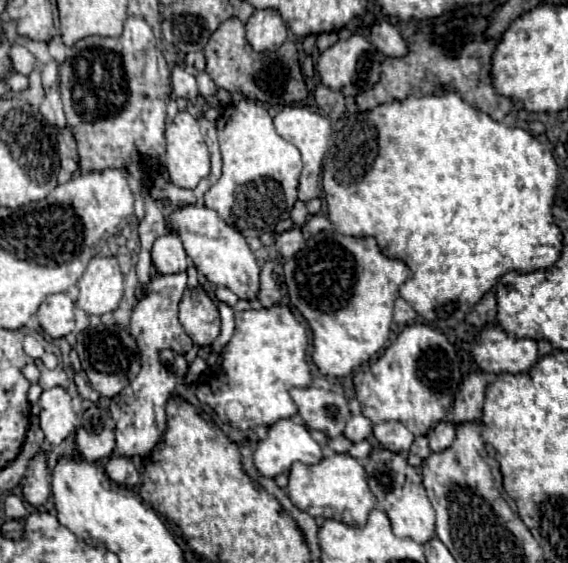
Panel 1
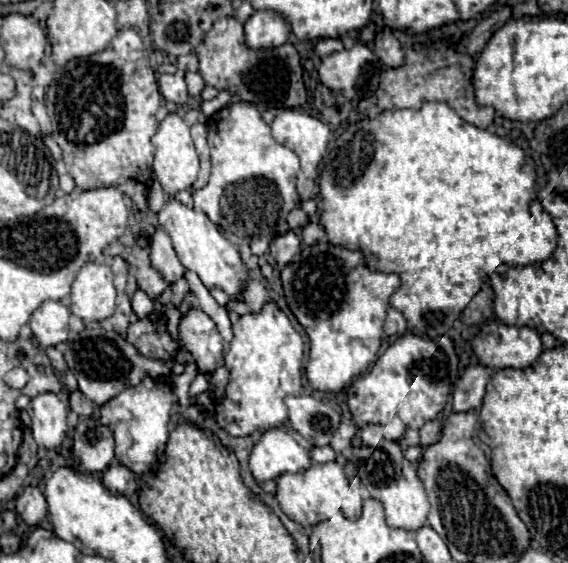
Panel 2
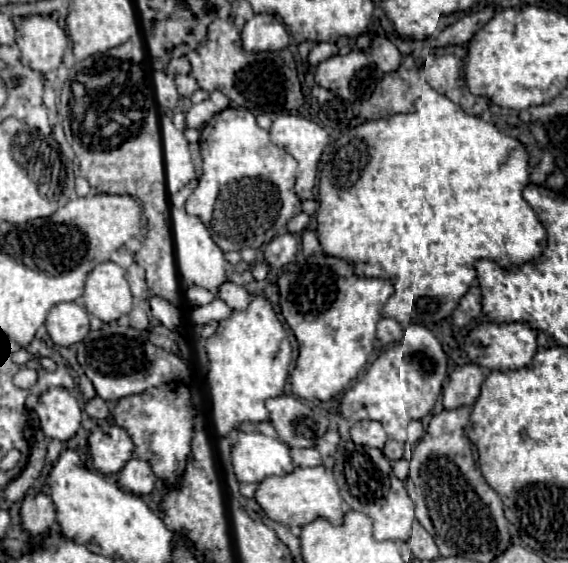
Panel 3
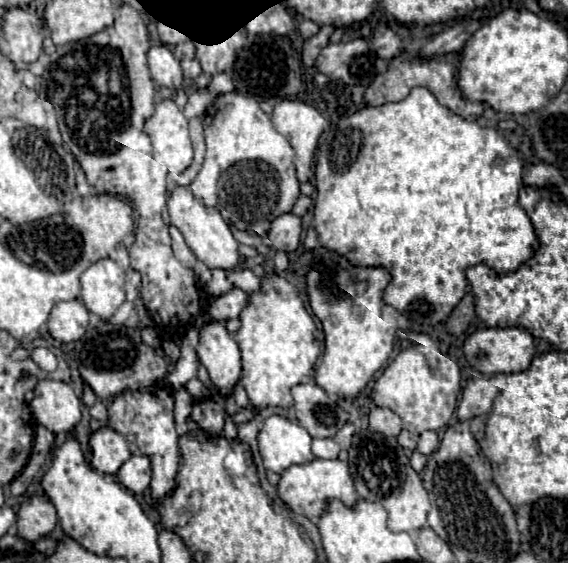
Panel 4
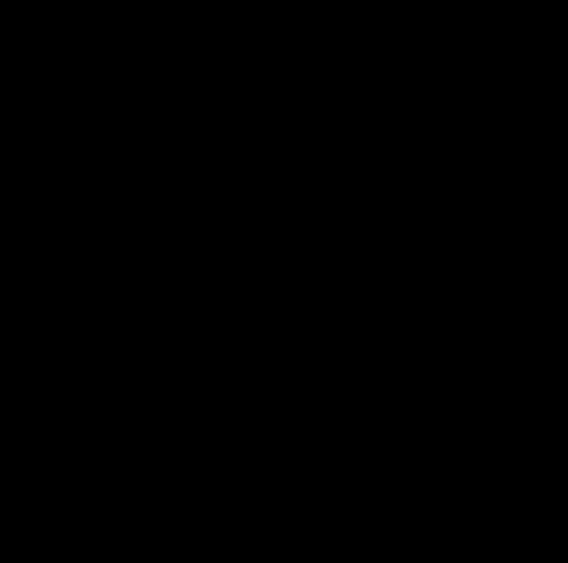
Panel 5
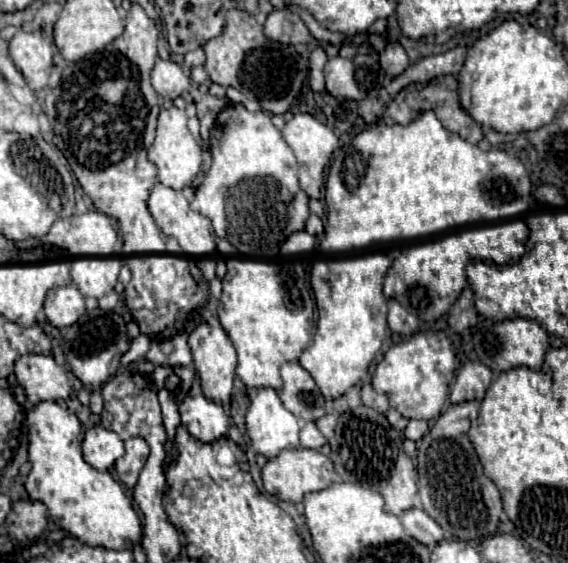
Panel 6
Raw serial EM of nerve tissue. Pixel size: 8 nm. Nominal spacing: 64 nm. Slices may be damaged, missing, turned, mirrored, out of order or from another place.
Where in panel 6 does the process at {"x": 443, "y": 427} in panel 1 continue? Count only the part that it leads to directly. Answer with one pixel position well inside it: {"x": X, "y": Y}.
{"x": 416, "y": 430}

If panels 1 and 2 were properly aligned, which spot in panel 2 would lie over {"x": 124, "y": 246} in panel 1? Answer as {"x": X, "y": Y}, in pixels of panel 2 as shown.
{"x": 118, "y": 254}

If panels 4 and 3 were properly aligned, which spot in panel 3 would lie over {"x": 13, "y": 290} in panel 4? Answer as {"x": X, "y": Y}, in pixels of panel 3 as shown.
{"x": 12, "y": 293}

